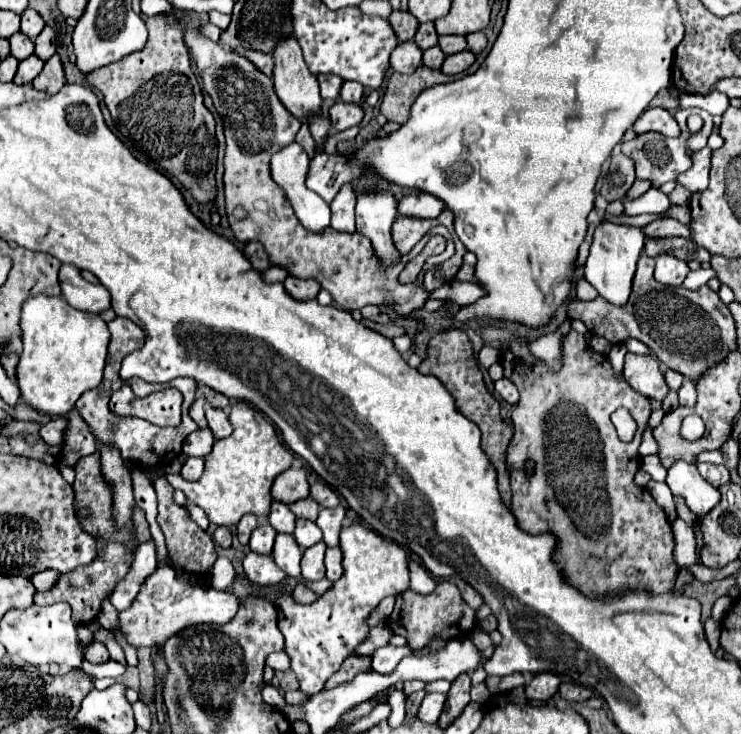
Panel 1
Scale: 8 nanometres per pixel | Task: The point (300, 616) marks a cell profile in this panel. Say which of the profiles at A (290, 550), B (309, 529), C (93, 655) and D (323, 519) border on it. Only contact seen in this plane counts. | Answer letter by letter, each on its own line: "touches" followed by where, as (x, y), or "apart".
A: apart
B: apart
C: apart
D: touches (339, 534)

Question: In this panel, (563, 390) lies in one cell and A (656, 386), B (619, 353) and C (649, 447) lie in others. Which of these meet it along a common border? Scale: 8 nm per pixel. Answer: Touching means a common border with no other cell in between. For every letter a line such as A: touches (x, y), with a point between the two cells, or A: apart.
A: touches (635, 389)
B: touches (612, 367)
C: touches (641, 443)

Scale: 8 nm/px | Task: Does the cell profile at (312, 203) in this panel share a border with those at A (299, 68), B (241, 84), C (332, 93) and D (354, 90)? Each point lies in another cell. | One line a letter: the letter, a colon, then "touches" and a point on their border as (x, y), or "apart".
A: touches (303, 149)
B: touches (287, 195)
C: apart
D: apart

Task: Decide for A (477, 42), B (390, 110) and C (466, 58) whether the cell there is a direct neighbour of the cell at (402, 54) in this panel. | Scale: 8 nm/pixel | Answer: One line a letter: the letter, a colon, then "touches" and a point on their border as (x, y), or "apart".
A: apart
B: touches (410, 72)
C: apart

